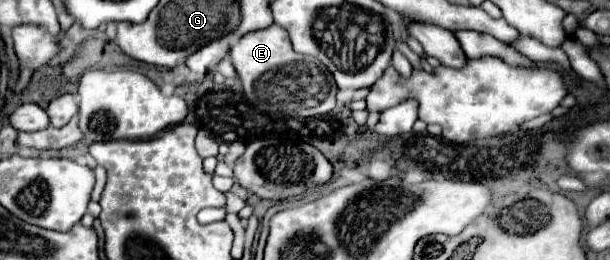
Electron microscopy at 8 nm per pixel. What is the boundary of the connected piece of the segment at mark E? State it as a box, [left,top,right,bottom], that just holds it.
[230,25,336,119]

